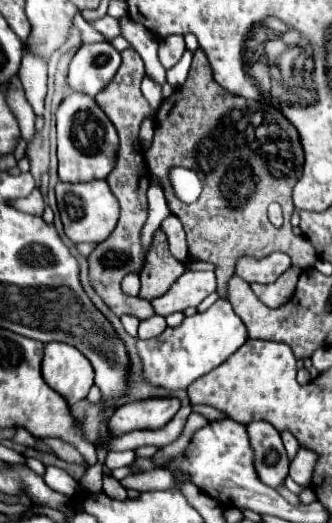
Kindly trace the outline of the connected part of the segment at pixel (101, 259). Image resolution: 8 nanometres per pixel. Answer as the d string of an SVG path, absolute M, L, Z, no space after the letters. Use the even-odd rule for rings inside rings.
M125 49L121 53L121 57L123 57L123 63L121 63L117 75L95 97L97 105L105 111L105 115L111 119L111 123L115 125L115 129L119 133L117 163L115 163L115 169L109 173L107 183L109 183L113 195L117 197L117 201L121 205L121 217L119 217L119 223L117 223L115 231L105 241L101 241L93 249L93 253L87 257L87 263L89 263L89 283L95 289L95 293L103 299L103 303L117 317L135 315L137 319L143 321L143 319L149 319L149 317L155 315L151 303L125 295L121 291L121 279L125 277L125 273L137 271L143 265L139 233L141 233L141 227L147 219L147 195L145 193L147 193L147 177L151 179L151 175L149 175L145 159L143 159L143 149L141 149L141 143L139 143L139 129L141 129L141 123L145 119L155 115L155 111L139 89L141 81L145 77L145 63L143 63L141 55L135 49Z

